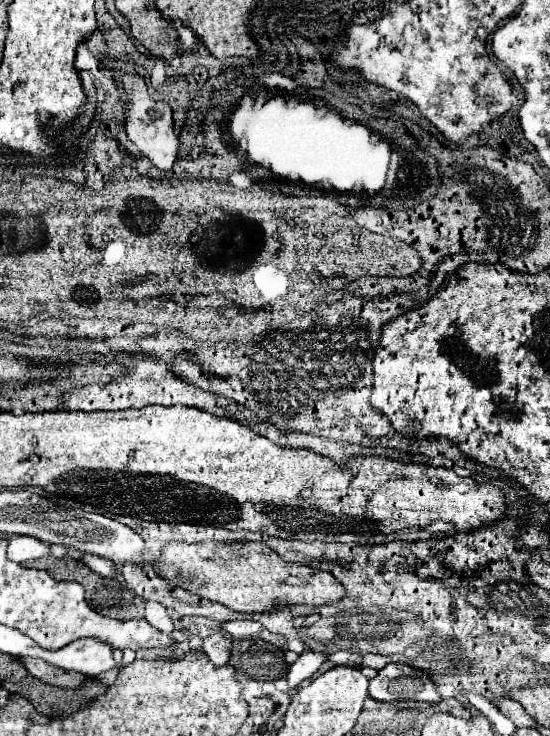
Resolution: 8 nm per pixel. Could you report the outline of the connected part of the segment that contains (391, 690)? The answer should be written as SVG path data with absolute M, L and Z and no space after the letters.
M405 663L385 665L375 679L369 681L369 697L375 701L427 701L439 703L441 695L435 689L435 683L419 669L413 669Z

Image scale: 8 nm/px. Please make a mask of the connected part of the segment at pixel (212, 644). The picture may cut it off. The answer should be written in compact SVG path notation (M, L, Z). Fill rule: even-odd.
M217 631L215 635L205 639L203 651L215 667L227 665L229 655L231 655L231 637L227 637L223 631Z

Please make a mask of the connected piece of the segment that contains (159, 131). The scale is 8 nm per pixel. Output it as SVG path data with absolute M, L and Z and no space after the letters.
M127 73L119 77L121 87L127 91L129 95L129 105L125 111L125 131L129 135L129 139L137 145L137 149L149 157L149 161L163 171L169 171L177 159L177 151L179 151L179 139L173 131L173 113L171 107L163 101L155 101L153 97L149 97L149 89L147 83L141 75L137 73Z

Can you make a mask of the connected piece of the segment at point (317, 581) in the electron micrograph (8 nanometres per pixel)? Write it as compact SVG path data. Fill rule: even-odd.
M171 541L163 547L163 559L155 563L155 571L173 587L187 589L241 613L265 613L287 605L333 605L347 595L345 587L329 571L313 571L307 565L283 561L261 541Z

